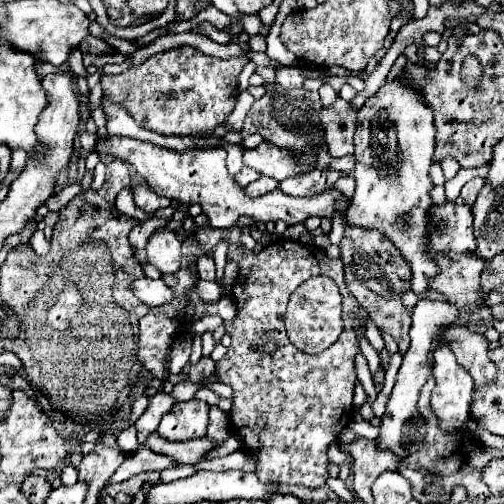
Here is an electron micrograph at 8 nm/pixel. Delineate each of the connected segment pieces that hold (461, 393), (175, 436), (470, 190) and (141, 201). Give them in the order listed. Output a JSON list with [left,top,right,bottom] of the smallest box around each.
[[430,344,474,430],[158,400,210,442],[460,178,484,206],[134,186,170,212]]

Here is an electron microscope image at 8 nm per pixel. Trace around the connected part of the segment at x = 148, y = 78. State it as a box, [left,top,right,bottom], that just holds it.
[100,46,246,134]

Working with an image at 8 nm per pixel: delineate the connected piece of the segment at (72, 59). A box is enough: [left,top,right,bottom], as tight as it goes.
[68,48,89,78]

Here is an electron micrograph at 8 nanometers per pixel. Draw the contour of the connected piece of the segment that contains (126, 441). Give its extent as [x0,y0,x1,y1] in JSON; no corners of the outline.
[116,426,140,452]

